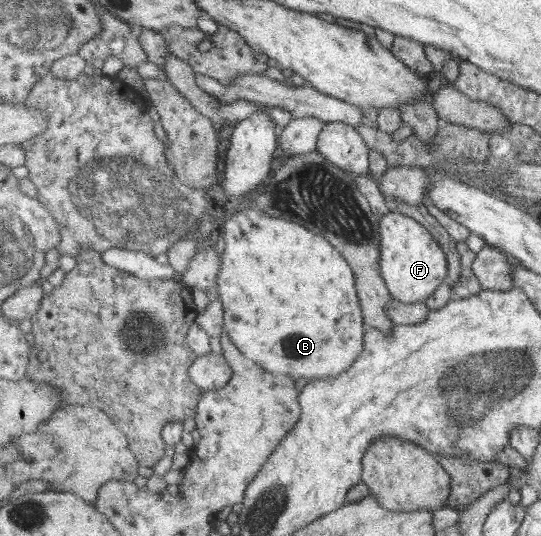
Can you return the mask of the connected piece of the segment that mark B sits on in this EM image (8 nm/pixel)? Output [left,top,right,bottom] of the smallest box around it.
[217,208,364,380]

